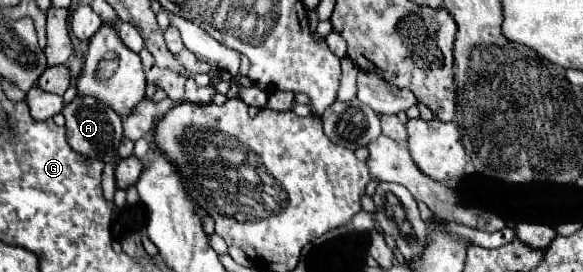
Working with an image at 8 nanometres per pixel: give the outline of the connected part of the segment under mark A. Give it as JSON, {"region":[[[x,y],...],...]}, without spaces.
{"region":[[[76,96],[70,104],[62,108],[62,114],[66,118],[66,138],[68,144],[88,158],[100,158],[104,162],[118,156],[118,144],[122,140],[122,124],[120,116],[100,100],[94,100],[92,96]]]}

